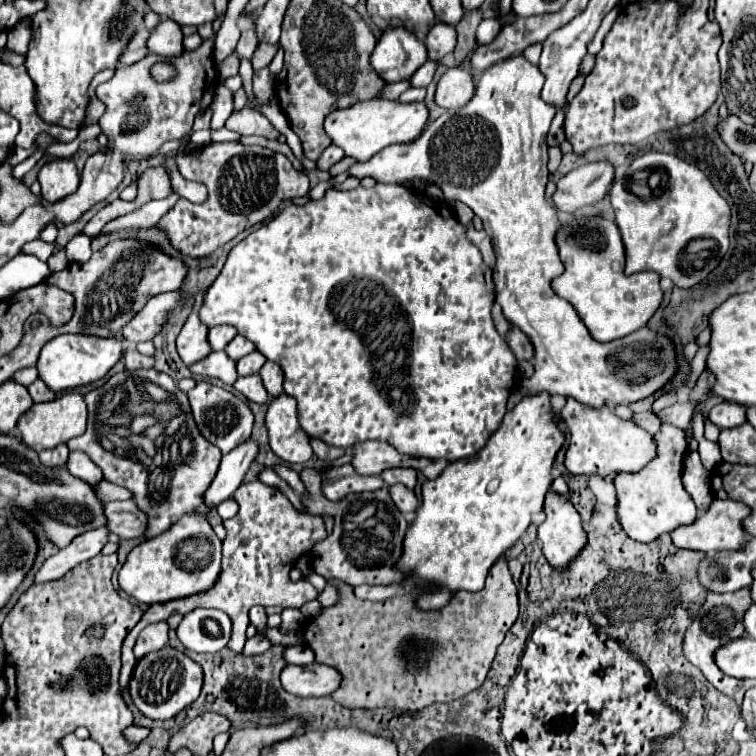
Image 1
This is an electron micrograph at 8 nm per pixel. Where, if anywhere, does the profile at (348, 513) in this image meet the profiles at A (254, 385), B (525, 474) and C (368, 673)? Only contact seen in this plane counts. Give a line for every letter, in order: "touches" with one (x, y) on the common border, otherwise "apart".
A: apart
B: touches (401, 552)
C: touches (342, 581)

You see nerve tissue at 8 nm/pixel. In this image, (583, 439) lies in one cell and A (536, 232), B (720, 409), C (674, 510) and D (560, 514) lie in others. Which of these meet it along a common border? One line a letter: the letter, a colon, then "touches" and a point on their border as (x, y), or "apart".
A: touches (588, 405)
B: apart
C: touches (645, 464)
D: apart

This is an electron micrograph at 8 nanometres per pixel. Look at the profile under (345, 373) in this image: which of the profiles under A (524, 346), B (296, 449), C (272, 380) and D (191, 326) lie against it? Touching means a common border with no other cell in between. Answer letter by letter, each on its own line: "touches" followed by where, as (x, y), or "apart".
A: touches (511, 349)
B: touches (297, 414)
C: touches (282, 372)
D: touches (198, 313)

